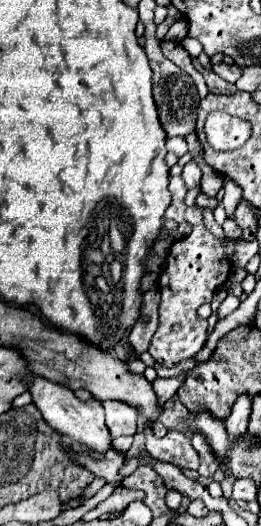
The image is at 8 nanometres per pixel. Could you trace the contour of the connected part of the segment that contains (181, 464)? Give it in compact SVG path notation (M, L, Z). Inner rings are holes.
M147 428L145 438L147 438L145 448L149 456L153 456L155 460L175 464L177 468L189 468L189 470L199 468L199 454L191 446L191 438L187 438L183 432L170 430L163 438L158 439Z

